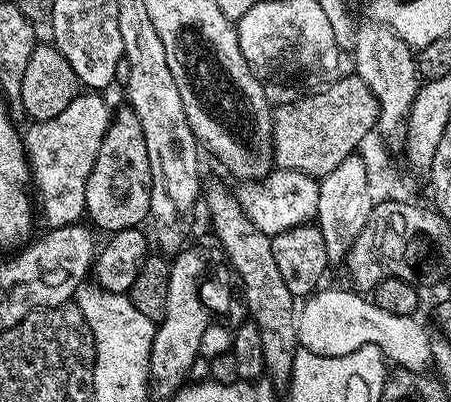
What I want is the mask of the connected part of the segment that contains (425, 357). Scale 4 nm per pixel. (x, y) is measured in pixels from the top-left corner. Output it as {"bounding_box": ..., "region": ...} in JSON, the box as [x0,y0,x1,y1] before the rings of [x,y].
{"bounding_box":[296,287,433,372],"region":[[[333,287],[330,291],[318,289],[300,304],[296,312],[297,342],[300,348],[316,356],[347,356],[365,344],[375,344],[386,360],[406,371],[426,372],[432,366],[433,354],[430,349],[432,339],[420,318],[399,313],[387,313],[379,309],[372,298],[356,290],[340,291]]]}

